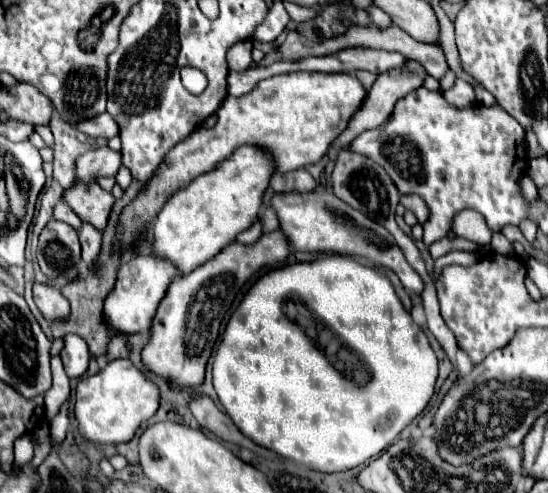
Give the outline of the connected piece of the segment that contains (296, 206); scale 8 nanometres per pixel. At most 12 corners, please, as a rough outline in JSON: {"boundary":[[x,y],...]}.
{"boundary":[[317,188],[275,194],[293,248],[359,254],[423,292],[393,236]]}

